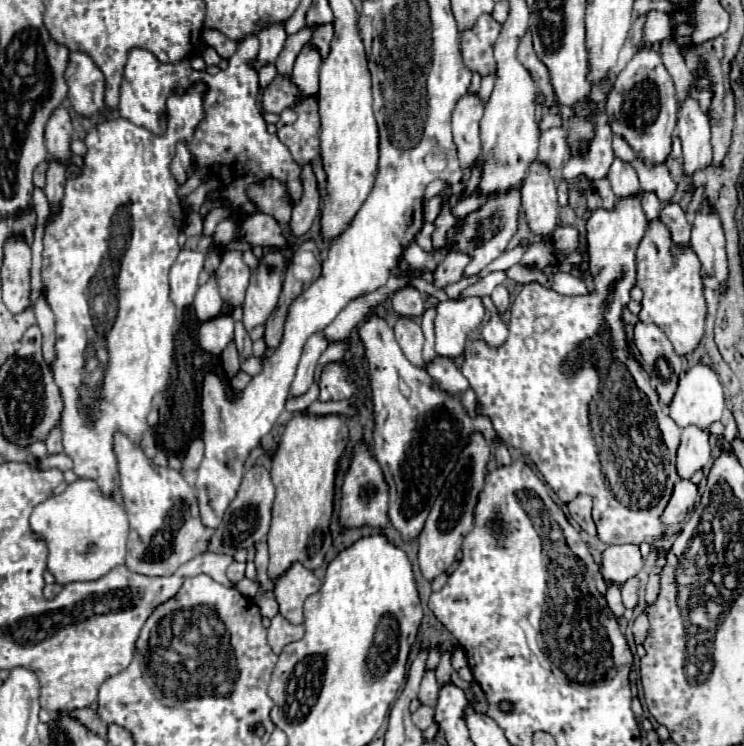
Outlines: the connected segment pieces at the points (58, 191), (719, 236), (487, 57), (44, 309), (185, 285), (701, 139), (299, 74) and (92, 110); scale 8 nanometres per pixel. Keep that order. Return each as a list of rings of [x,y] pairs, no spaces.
[[[50,160],[50,168],[46,172],[46,198],[50,202],[50,210],[58,212],[60,210],[60,202],[64,196],[64,184],[66,184],[66,168],[60,166],[58,162]]]
[[[712,206],[696,214],[690,246],[696,252],[704,274],[714,276],[720,284],[720,290],[726,290],[726,280],[728,280],[726,240],[722,232],[722,222]]]
[[[482,14],[470,30],[460,34],[462,44],[462,60],[470,72],[478,72],[480,76],[496,74],[494,60],[494,42],[498,40],[502,24],[498,24],[490,14]]]
[[[40,292],[40,296],[38,296],[38,300],[34,304],[34,312],[36,312],[38,326],[42,330],[42,336],[44,336],[42,352],[44,352],[46,362],[50,364],[54,360],[54,314],[52,314],[48,302],[46,302],[44,292]]]
[[[182,248],[170,268],[170,300],[176,308],[188,308],[198,290],[198,274],[204,268],[204,254]]]
[[[686,98],[678,112],[678,130],[684,150],[684,174],[690,182],[690,192],[694,192],[694,174],[702,172],[712,162],[712,144],[710,144],[710,120],[706,114],[702,114],[702,110],[698,110],[698,102],[694,102],[692,98]]]
[[[304,46],[292,70],[292,82],[300,88],[302,96],[318,94],[318,70],[320,70],[320,54],[312,46]]]
[[[72,52],[66,68],[68,100],[78,114],[92,116],[104,108],[104,74],[86,52]]]

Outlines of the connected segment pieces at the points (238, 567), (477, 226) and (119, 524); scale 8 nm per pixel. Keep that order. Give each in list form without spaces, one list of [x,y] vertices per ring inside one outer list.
[[[232,562],[232,564],[228,566],[228,580],[230,580],[234,586],[244,578],[244,568],[246,568],[246,564],[242,564],[242,562]]]
[[[506,194],[506,198],[494,198],[494,202],[486,202],[478,214],[470,214],[466,222],[462,224],[462,234],[458,234],[458,246],[456,250],[470,250],[474,254],[474,262],[466,266],[466,276],[476,276],[480,274],[494,258],[498,258],[510,238],[516,234],[516,224],[518,224],[518,208],[520,208],[520,194]]]
[[[78,479],[69,484],[62,494],[50,496],[48,500],[40,502],[32,516],[30,516],[30,528],[32,532],[44,540],[48,548],[48,572],[56,578],[58,584],[70,584],[70,582],[90,582],[98,580],[104,574],[108,574],[114,566],[124,564],[126,556],[126,536],[128,536],[128,518],[124,512],[124,506],[116,500],[106,498],[100,491],[94,480]]]

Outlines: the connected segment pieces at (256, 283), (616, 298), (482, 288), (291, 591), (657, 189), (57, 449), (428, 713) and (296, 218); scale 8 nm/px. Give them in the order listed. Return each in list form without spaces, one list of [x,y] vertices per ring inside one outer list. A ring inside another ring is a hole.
[[[270,250],[260,260],[258,270],[252,272],[250,286],[246,290],[246,300],[242,304],[242,310],[244,310],[242,324],[248,332],[264,324],[270,318],[272,310],[276,308],[276,302],[282,290],[284,270],[286,270],[286,262],[282,258],[282,252]]]
[[[640,196],[634,198],[620,198],[614,206],[614,210],[594,210],[592,216],[586,222],[586,238],[588,238],[588,272],[594,280],[594,292],[584,294],[584,296],[566,296],[566,298],[552,298],[552,288],[544,288],[536,282],[526,284],[522,288],[522,292],[516,296],[512,308],[510,308],[510,324],[508,324],[508,340],[504,346],[500,348],[490,348],[486,342],[476,340],[476,342],[468,342],[466,350],[464,350],[464,364],[462,364],[462,374],[468,378],[472,390],[478,396],[478,402],[482,404],[480,414],[490,416],[494,430],[498,434],[498,438],[504,444],[514,446],[516,450],[520,450],[528,460],[532,460],[536,464],[536,468],[540,470],[540,474],[544,476],[544,480],[550,484],[550,488],[556,492],[556,496],[568,504],[572,502],[578,494],[588,494],[594,500],[594,522],[598,528],[598,536],[604,544],[640,544],[644,540],[650,540],[652,536],[662,538],[666,532],[664,522],[660,520],[674,484],[678,482],[678,474],[676,474],[676,450],[680,446],[680,428],[676,426],[676,422],[668,416],[666,410],[662,410],[656,390],[650,384],[650,376],[644,372],[644,368],[636,362],[636,358],[630,354],[628,350],[628,342],[626,342],[626,330],[624,330],[624,320],[622,320],[622,310],[626,308],[626,304],[630,302],[630,290],[636,286],[636,248],[640,244],[640,240],[644,238],[646,232],[646,218],[640,206]]]
[[[490,272],[484,280],[480,280],[480,282],[468,286],[466,290],[462,290],[458,298],[468,298],[468,296],[490,296],[492,290],[494,290],[498,284],[504,282],[504,278],[506,278],[504,272]]]
[[[296,562],[282,578],[274,582],[274,594],[280,604],[280,614],[292,622],[292,624],[302,624],[302,606],[304,600],[320,590],[322,582],[306,570],[300,562]]]
[[[634,160],[632,166],[638,170],[642,190],[654,192],[660,202],[670,202],[670,198],[674,196],[678,186],[670,178],[670,172],[668,172],[668,168],[664,164],[662,166],[646,166],[646,162]]]
[[[56,426],[48,440],[46,440],[46,448],[48,448],[48,454],[60,454],[62,452],[62,432],[60,432],[60,426]]]
[[[421,706],[414,714],[412,720],[414,724],[419,725],[420,730],[426,730],[434,722],[434,708]]]
[[[306,164],[302,168],[302,184],[304,184],[304,194],[300,202],[292,208],[292,220],[290,220],[290,228],[296,236],[306,234],[312,222],[320,214],[320,192],[312,164]]]

